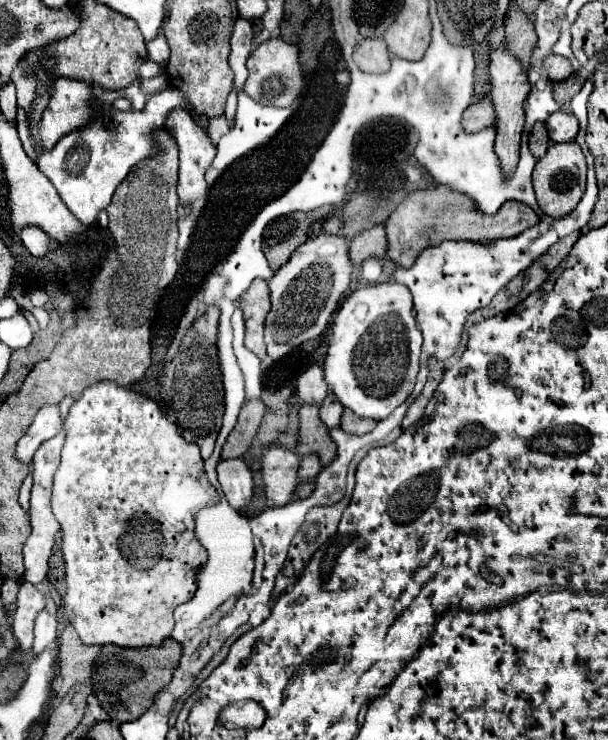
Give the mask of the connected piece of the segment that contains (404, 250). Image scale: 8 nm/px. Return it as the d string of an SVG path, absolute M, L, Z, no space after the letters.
M433 187L425 191L409 193L385 223L387 231L387 257L399 267L411 267L417 255L431 245L443 241L473 241L491 243L495 239L511 239L539 221L535 211L523 203L507 201L495 215L481 215L475 211L471 199L459 195L447 187Z

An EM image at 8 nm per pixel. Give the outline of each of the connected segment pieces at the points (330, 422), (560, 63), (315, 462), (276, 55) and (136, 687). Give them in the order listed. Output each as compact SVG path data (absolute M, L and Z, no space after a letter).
M329 393L329 395L325 397L321 409L319 409L319 417L323 419L325 427L327 427L327 429L337 427L337 425L339 425L339 419L341 419L341 413L343 413L341 403L339 403L339 401Z
M549 55L545 59L545 71L553 83L559 83L559 81L571 77L571 73L573 73L569 59L565 59L561 55Z
M307 455L301 459L301 467L299 467L299 479L315 479L317 473L321 471L321 461L317 455Z
M269 39L263 41L247 59L247 69L249 69L249 77L245 81L243 91L263 103L263 105L271 105L271 107L289 107L297 95L303 91L303 75L301 75L301 67L299 67L299 49L295 45L285 43L283 39Z
M165 639L159 647L143 647L143 649L103 645L91 675L91 685L101 707L109 713L111 719L119 723L139 719L153 705L155 693L171 681L179 657L181 657L181 645L175 643L173 639Z

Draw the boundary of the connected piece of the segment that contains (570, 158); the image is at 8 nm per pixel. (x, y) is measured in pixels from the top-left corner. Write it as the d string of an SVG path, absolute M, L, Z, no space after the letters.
M575 141L553 143L547 149L547 153L537 161L533 171L533 187L535 187L535 195L541 211L557 219L563 215L569 215L585 193L585 183L587 183L585 175L587 175L587 165L585 165L585 155L581 147Z

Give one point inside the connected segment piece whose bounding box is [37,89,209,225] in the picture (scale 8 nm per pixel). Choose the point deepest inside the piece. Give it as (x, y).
(85, 168)

